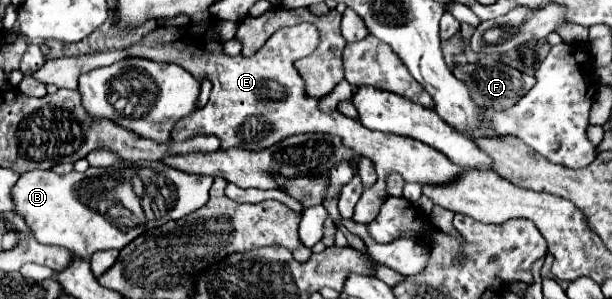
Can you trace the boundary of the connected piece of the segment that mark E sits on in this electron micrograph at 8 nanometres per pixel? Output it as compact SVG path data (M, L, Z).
M211 16L209 22L201 22L201 26L157 26L151 30L141 42L133 44L125 50L109 50L109 52L93 52L83 56L69 56L69 58L57 58L51 62L45 62L41 70L33 74L43 84L55 84L57 88L69 88L77 90L79 76L101 66L109 66L113 62L125 60L125 58L147 58L153 62L173 62L183 66L191 76L197 76L199 82L205 78L213 84L211 98L205 108L189 114L189 118L181 118L177 126L173 126L171 138L175 142L183 142L187 138L193 138L197 134L213 134L221 138L221 148L251 148L261 150L277 144L279 140L293 136L293 134L305 134L305 132L323 132L323 134L337 134L341 136L343 144L349 146L355 154L369 158L375 164L377 170L377 184L367 188L357 206L355 206L355 222L369 224L373 218L377 218L381 204L385 202L385 176L391 172L397 172L405 176L405 182L417 182L417 184L447 184L451 180L457 180L463 174L463 168L453 164L449 158L443 158L441 152L435 148L423 146L421 142L413 138L401 138L393 134L377 134L375 130L365 130L361 122L347 118L341 112L335 114L323 114L317 110L319 98L309 98L305 94L305 82L295 70L293 62L297 58L303 58L311 54L317 48L319 32L313 24L297 24L291 28L277 30L267 44L255 52L253 56L227 56L223 52L223 40L215 34L217 20Z

